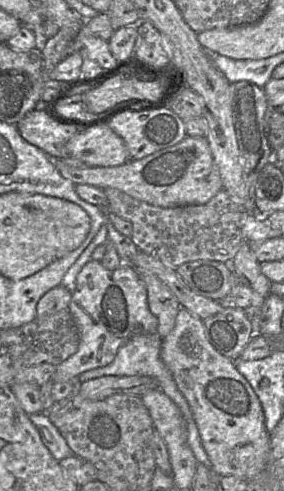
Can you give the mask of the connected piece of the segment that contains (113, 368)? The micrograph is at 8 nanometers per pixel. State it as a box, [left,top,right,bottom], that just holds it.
[77,333,210,470]

